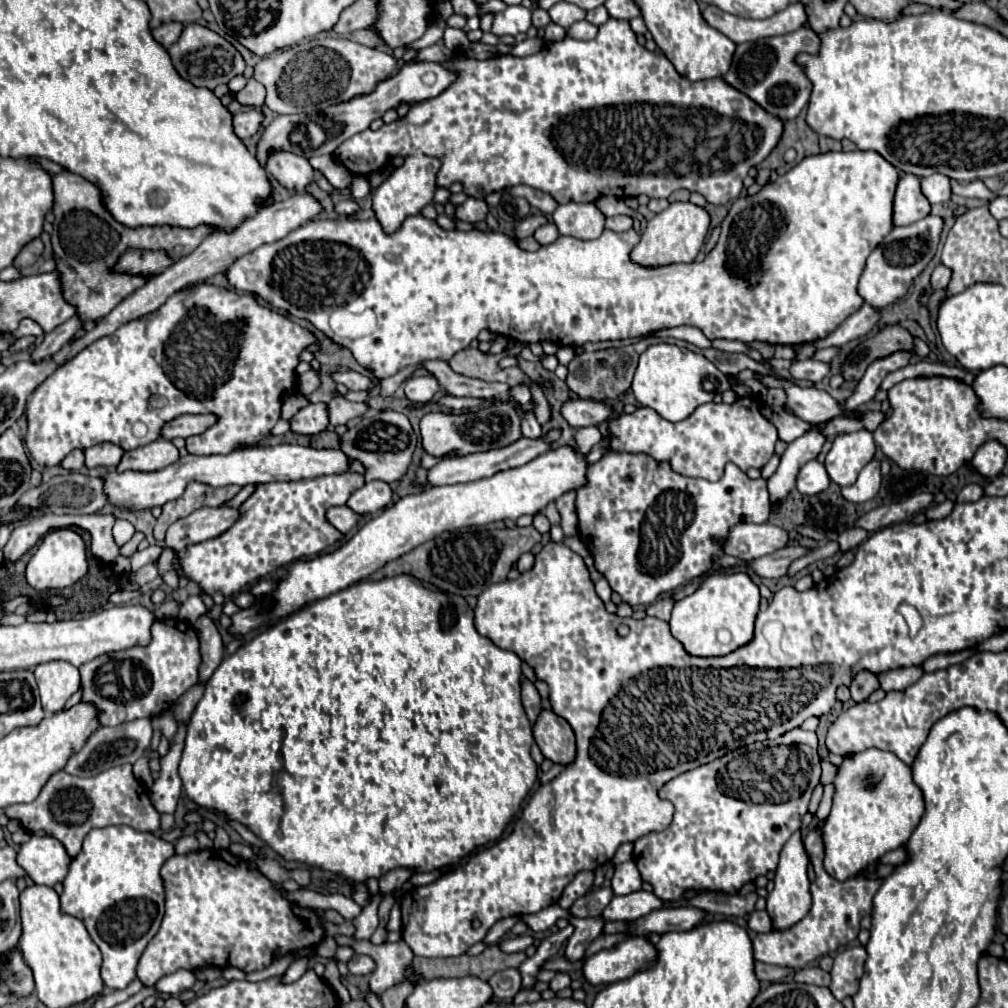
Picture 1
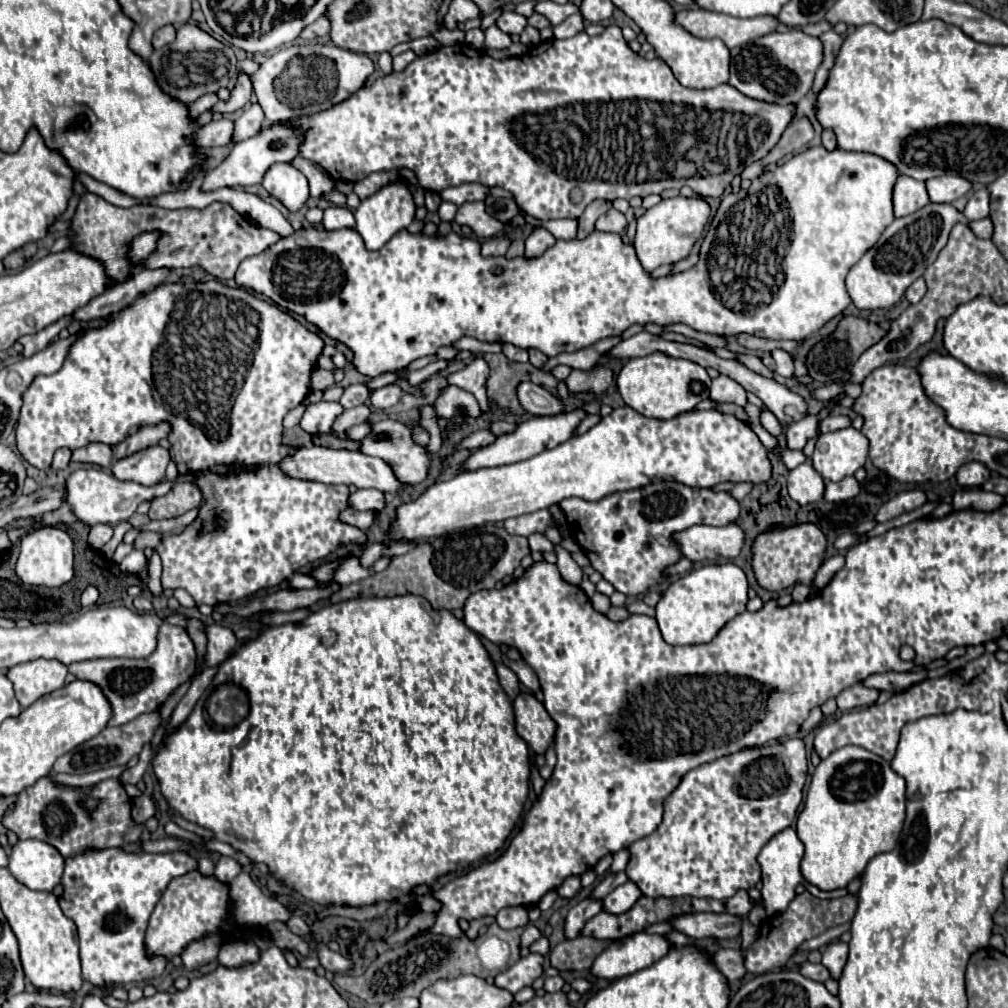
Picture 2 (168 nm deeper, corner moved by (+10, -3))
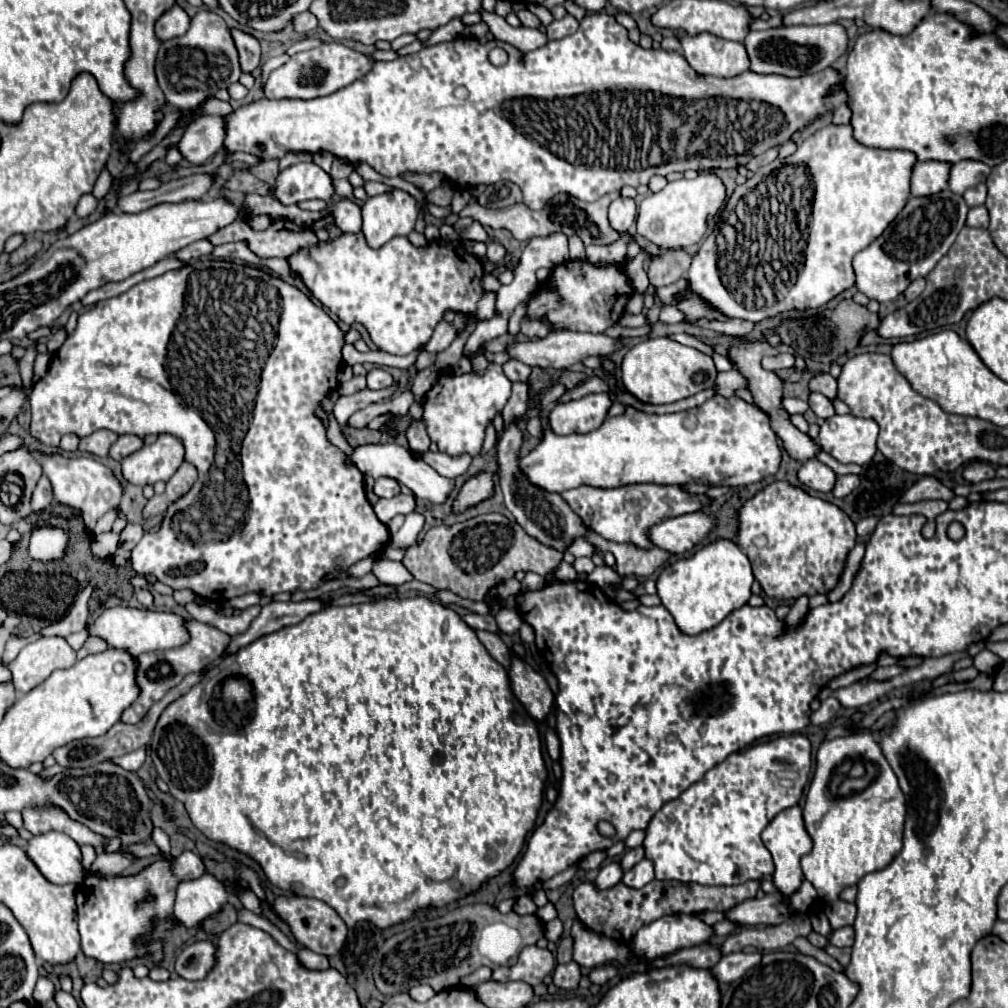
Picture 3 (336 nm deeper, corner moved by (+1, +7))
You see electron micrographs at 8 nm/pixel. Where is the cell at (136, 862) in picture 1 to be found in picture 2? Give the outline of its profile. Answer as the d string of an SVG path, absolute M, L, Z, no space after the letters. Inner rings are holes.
M101 848L69 856L61 878L63 894L59 906L77 924L83 980L113 990L119 984L137 984L157 978L165 970L167 960L149 958L145 954L143 936L149 916L167 884L175 876L183 876L195 868L197 860L185 852L149 854Z

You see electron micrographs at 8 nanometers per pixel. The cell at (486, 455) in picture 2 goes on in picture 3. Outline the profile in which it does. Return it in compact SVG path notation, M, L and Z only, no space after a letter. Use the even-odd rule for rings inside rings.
M586 394L578 400L558 404L550 412L550 426L556 434L586 434L600 428L612 406L610 394Z

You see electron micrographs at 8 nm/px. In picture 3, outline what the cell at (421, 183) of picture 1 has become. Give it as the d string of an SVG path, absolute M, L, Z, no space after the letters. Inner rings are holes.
M404 190L368 198L362 206L362 234L368 246L380 248L394 236L408 236L418 212L418 202Z

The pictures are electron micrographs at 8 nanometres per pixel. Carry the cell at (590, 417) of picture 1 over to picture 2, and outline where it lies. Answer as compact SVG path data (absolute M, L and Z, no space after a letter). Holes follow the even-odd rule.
M533 382L519 384L517 396L521 406L533 416L557 416L565 412L565 406L557 396L553 396L549 390Z

